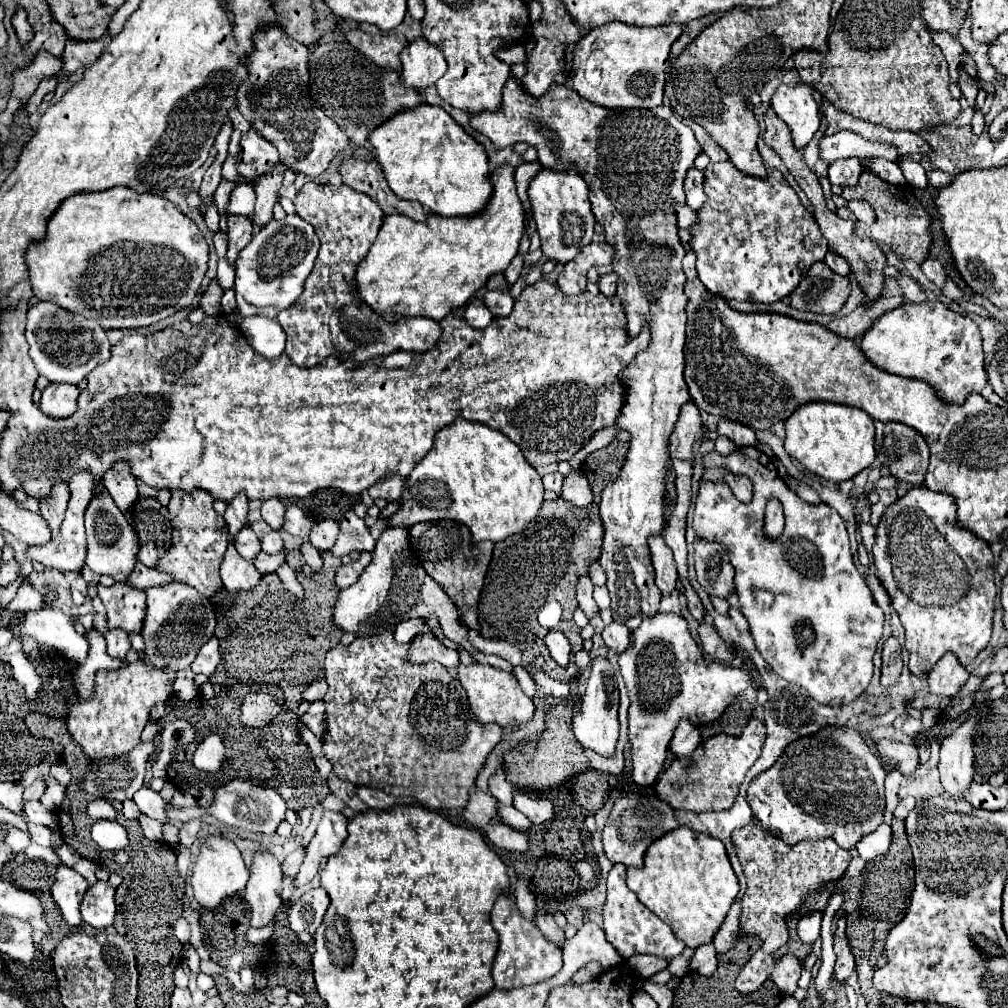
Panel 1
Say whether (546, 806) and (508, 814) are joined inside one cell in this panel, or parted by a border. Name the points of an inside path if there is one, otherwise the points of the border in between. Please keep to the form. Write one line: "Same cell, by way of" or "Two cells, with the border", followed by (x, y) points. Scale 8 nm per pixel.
Two cells, with the border (513, 805), (519, 812), (529, 816), (534, 825)

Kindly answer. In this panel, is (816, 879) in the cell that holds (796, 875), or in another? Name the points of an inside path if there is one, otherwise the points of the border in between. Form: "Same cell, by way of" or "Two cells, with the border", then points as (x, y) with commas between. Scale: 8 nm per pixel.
Same cell, by way of (804, 879)

